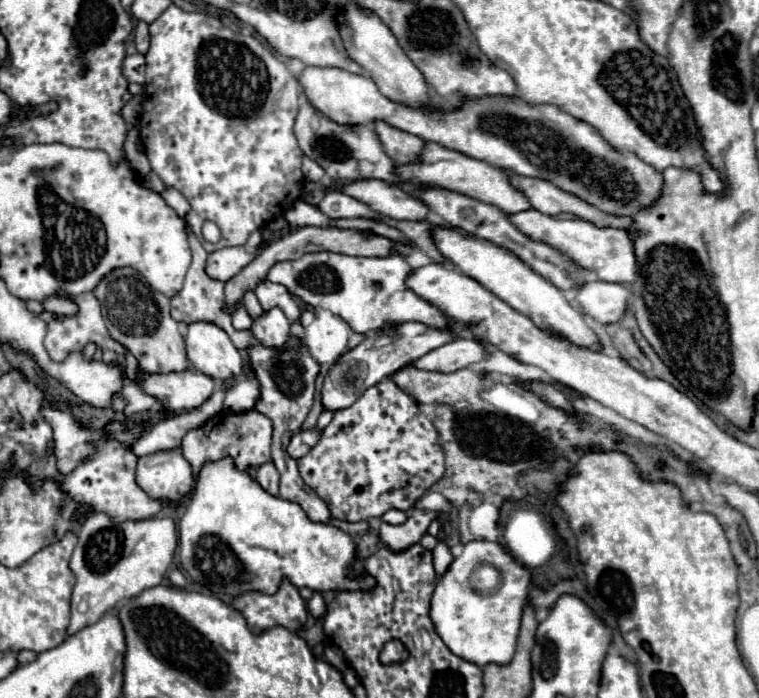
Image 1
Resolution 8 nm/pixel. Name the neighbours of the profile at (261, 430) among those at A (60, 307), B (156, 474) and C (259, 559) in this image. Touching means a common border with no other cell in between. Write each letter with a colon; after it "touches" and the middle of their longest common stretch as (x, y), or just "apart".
A: apart
B: touches (188, 462)
C: touches (221, 458)

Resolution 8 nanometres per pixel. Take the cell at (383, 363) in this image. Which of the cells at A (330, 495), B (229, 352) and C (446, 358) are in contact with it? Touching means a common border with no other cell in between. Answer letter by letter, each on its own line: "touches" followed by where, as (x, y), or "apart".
A: touches (362, 394)
B: apart
C: touches (431, 350)

